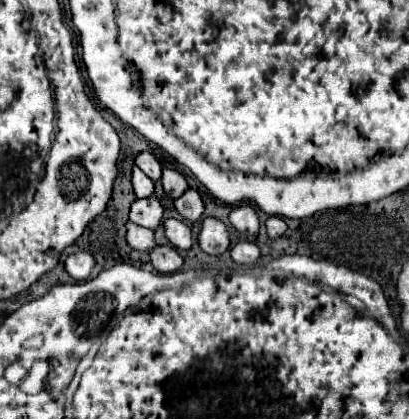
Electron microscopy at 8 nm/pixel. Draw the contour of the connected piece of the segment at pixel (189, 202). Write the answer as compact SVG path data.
M187 189L187 193L183 193L177 201L175 201L175 209L179 211L179 215L183 215L187 221L197 221L201 219L205 207L203 201L199 197L199 193L195 189Z

